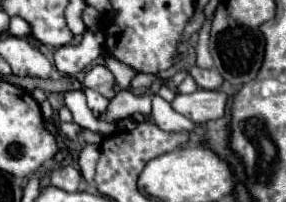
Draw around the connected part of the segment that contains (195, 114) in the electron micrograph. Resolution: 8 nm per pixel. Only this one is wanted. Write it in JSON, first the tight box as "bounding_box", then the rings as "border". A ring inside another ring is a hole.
{"bounding_box":[173,90,227,124],"border":[[[195,90],[193,94],[179,94],[173,100],[173,110],[187,116],[197,124],[205,124],[209,120],[217,120],[225,114],[227,94],[223,90]]]}

